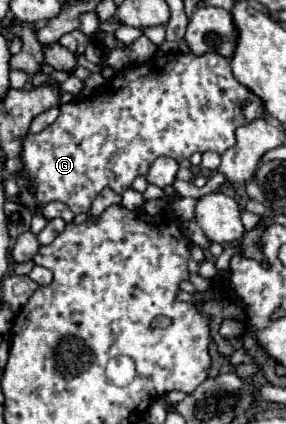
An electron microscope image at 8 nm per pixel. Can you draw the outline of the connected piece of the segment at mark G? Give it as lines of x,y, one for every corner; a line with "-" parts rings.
193,53
153,57
143,65
131,65
121,71
105,91
87,99
65,103
53,125
41,133
25,137
21,157
27,175
37,185
37,193
29,193
27,181
17,177
21,189
19,199
33,209
39,209
39,205
49,201
61,201
73,213
87,213
93,199
105,187
111,187
117,193
127,191
137,175
149,173
149,167
157,157
183,161
195,151
225,153
235,143
235,129
261,115
263,105
259,97
233,77
231,65
225,57
217,57
215,53
207,53
205,57
197,57

